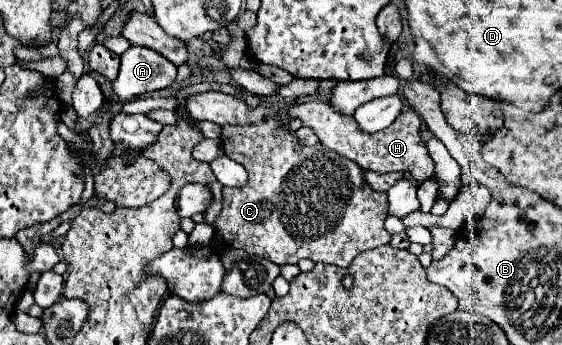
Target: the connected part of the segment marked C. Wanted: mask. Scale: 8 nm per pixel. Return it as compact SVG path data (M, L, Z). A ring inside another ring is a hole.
M268 118L252 126L222 126L224 154L240 162L250 176L244 188L224 188L222 212L214 222L214 228L220 230L222 238L230 246L272 260L278 266L298 264L298 260L310 258L312 262L348 268L360 252L388 244L392 238L384 228L384 220L388 216L388 194L368 188L362 180L364 170L352 160L342 158L322 144L304 146L292 132L278 134L278 126L282 126L282 122L276 118Z

